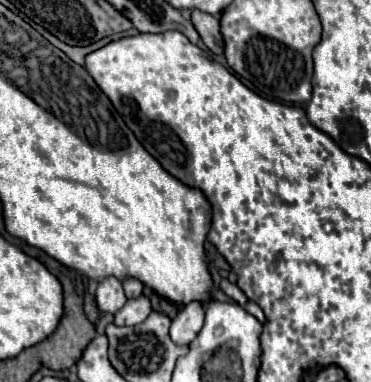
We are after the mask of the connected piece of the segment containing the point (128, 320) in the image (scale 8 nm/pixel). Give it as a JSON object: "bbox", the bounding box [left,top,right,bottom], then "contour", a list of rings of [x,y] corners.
{"bbox":[114,297,152,327],"contour":[[[138,297],[138,299],[130,299],[126,301],[126,305],[114,315],[114,325],[118,327],[132,327],[138,325],[142,321],[146,321],[146,317],[152,313],[150,309],[150,301],[146,297]]]}

